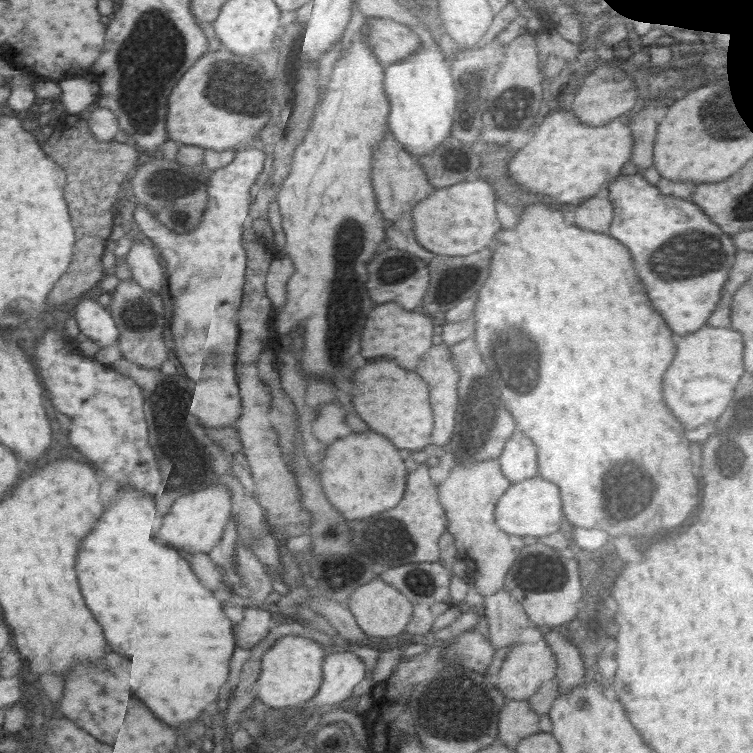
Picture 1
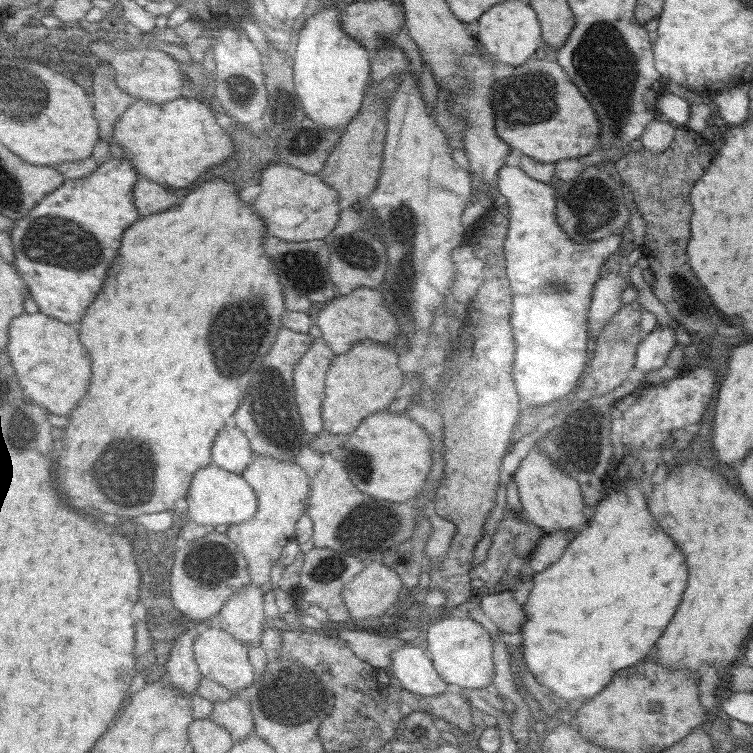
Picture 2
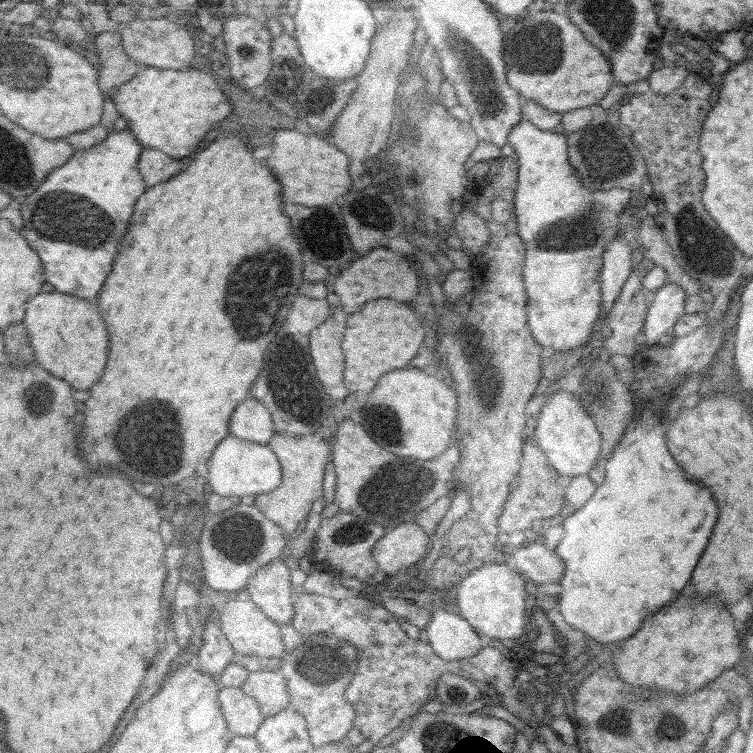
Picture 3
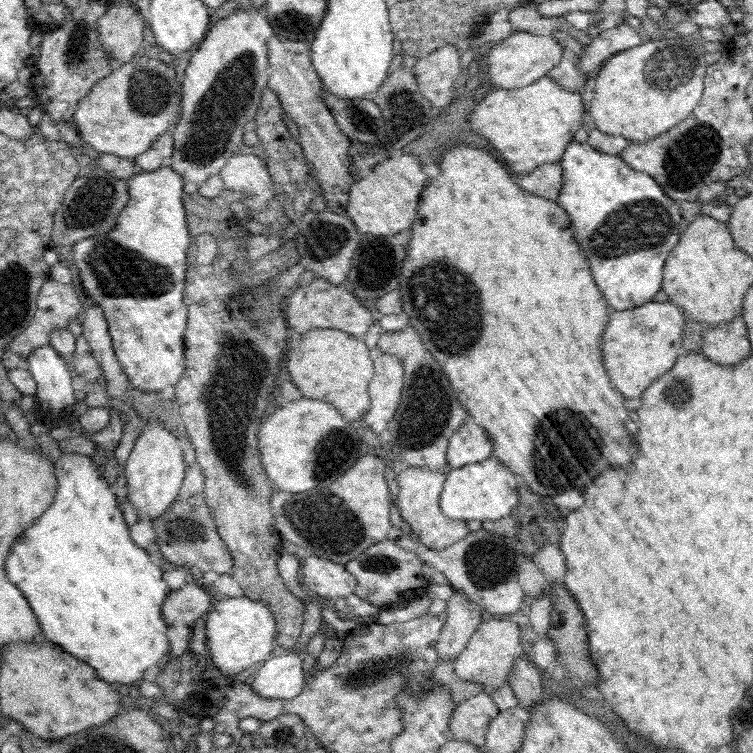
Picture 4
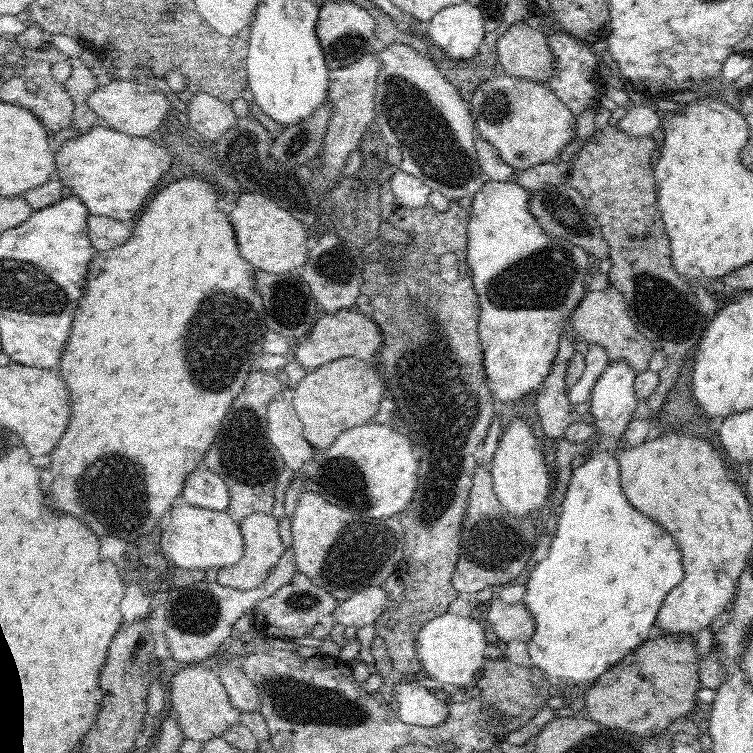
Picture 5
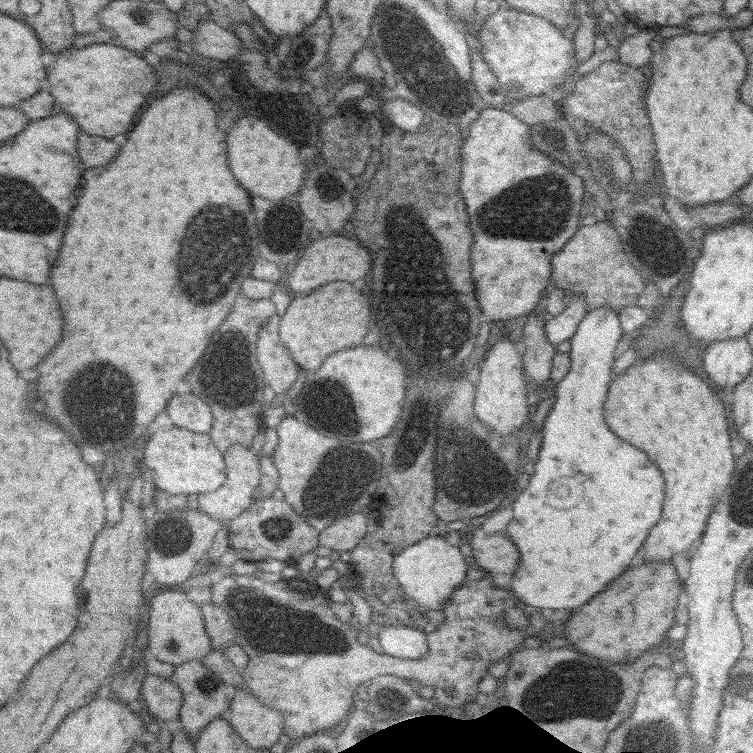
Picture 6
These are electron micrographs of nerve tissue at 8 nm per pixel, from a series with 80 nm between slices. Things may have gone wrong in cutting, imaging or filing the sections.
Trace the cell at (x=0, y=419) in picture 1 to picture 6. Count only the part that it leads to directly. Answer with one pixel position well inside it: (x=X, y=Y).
(x=729, y=286)

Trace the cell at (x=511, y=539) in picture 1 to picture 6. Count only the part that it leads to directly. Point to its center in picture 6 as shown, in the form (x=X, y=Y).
(x=232, y=501)

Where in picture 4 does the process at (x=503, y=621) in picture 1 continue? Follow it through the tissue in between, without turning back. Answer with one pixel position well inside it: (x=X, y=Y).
(x=461, y=619)

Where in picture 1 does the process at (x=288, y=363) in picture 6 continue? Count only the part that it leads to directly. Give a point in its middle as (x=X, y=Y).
(x=440, y=375)

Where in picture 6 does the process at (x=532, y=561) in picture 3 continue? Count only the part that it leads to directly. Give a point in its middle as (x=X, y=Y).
(x=497, y=554)

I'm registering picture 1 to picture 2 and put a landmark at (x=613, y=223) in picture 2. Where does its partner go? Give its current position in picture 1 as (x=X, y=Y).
(x=143, y=208)

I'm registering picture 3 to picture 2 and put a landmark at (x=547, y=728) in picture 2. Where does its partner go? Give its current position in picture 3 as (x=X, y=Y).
(x=578, y=679)

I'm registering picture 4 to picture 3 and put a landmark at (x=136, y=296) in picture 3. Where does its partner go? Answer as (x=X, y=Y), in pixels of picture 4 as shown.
(x=574, y=308)

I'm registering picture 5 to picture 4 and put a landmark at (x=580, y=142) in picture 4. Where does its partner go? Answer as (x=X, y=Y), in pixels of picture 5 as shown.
(x=67, y=195)

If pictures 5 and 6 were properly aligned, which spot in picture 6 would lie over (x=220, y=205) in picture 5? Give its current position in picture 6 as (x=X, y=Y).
(x=212, y=126)

